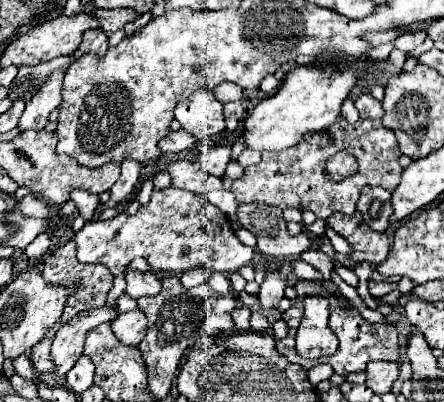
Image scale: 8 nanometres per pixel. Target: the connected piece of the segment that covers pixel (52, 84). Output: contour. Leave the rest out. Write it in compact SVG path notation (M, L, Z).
M66 68L54 70L48 80L44 82L44 86L32 96L30 102L26 102L26 110L20 116L18 128L20 130L28 130L28 128L38 128L42 130L48 122L48 114L52 110L56 110L62 102L62 82L64 82L64 74Z

